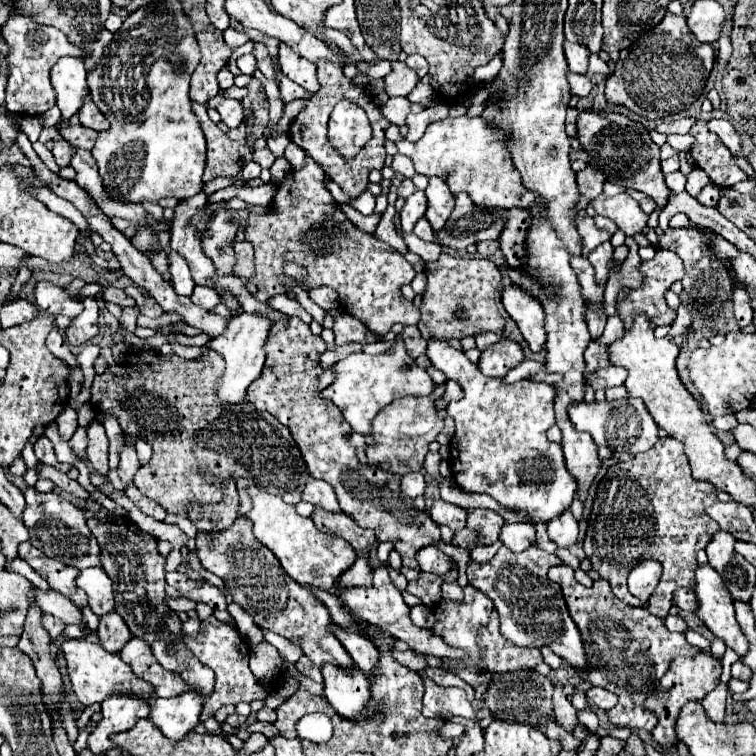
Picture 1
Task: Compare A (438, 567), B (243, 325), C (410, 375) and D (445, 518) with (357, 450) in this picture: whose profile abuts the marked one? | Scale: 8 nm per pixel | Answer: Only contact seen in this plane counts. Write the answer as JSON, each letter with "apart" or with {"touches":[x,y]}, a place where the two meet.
{"A":{"touches":[416,554]},"B":{"touches":[263,363]},"C":{"touches":[339,407]},"D":{"touches":[431,519]}}

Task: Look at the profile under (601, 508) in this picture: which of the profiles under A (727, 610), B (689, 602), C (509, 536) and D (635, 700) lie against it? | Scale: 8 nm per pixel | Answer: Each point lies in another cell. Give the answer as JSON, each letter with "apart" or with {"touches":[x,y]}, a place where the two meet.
{"A":{"touches":[694,576]},"B":{"touches":[677,589]},"C":"apart","D":{"touches":[630,604]}}

